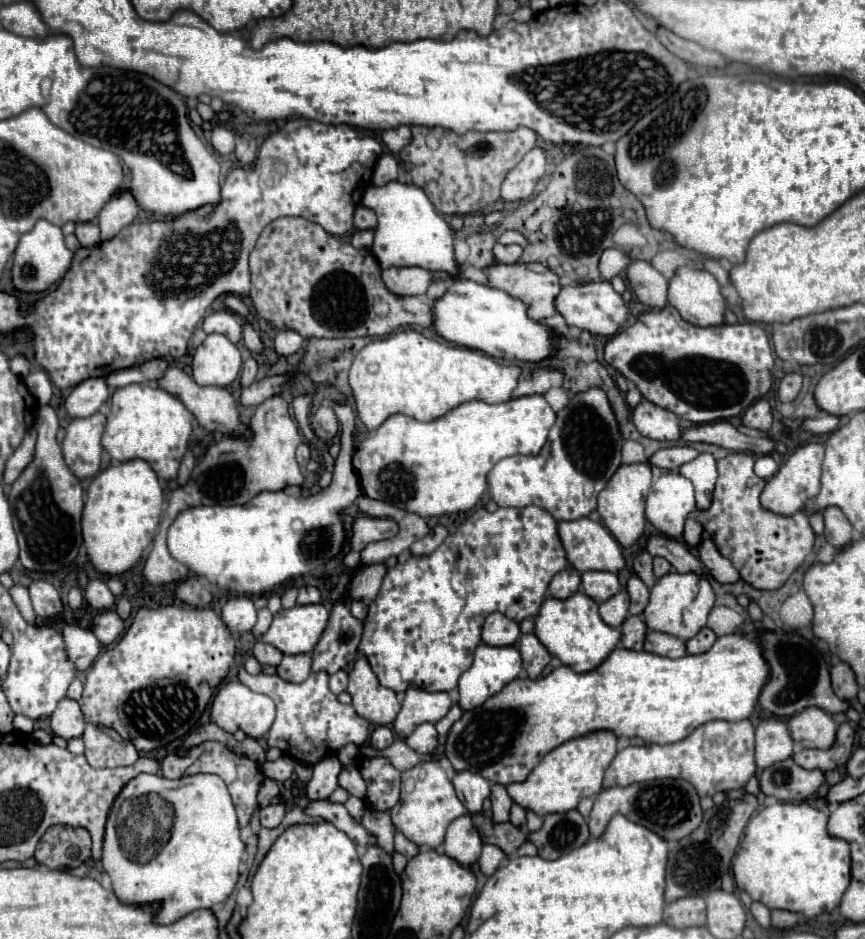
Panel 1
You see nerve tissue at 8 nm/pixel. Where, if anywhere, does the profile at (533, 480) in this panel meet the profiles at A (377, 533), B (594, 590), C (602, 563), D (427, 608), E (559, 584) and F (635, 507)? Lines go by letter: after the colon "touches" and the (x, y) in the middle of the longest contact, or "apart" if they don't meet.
A: apart
B: apart
C: touches (574, 519)
D: touches (533, 505)
E: apart
F: touches (605, 486)

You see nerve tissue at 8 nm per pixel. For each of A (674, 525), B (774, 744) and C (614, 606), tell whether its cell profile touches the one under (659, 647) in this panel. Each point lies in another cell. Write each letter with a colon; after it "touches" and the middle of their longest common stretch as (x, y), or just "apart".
A: apart
B: apart
C: apart

